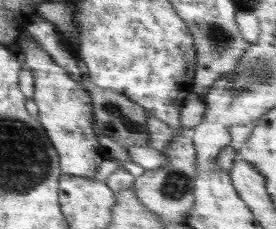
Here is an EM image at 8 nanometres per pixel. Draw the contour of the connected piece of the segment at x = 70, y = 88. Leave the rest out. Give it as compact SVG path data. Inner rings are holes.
M24 36L18 37L20 53L24 55L24 63L29 67L35 82L33 100L38 107L38 118L47 131L52 145L59 155L59 166L63 173L74 176L94 178L97 167L106 157L106 149L100 147L97 135L94 132L94 108L92 98L78 81L74 81L68 71L57 65L52 57L44 51L39 43L27 41Z

